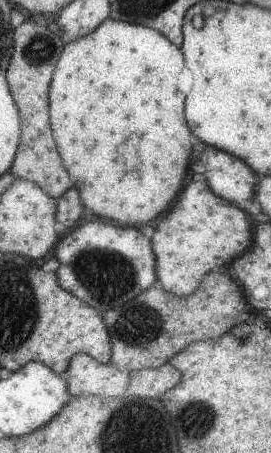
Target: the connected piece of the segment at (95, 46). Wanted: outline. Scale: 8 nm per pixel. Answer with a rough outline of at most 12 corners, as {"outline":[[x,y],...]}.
{"outline":[[65,44],[54,136],[82,206],[150,223],[190,156],[181,47]]}

